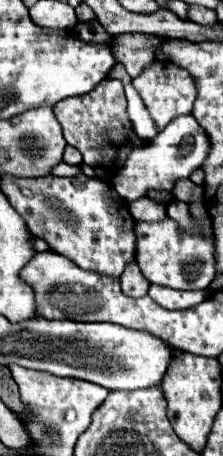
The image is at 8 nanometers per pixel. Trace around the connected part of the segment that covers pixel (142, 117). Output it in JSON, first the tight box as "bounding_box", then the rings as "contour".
{"bounding_box":[125,83,159,139],"contour":[[[131,83],[125,85],[125,97],[127,97],[127,101],[129,101],[127,111],[129,111],[129,117],[131,117],[131,121],[133,121],[135,133],[137,133],[141,139],[153,139],[153,137],[159,133],[159,131],[157,131],[157,125],[155,125],[155,121],[151,119],[147,107],[145,107],[145,103],[143,103],[143,99],[139,97],[139,93],[135,91],[135,87],[133,87]]]}

